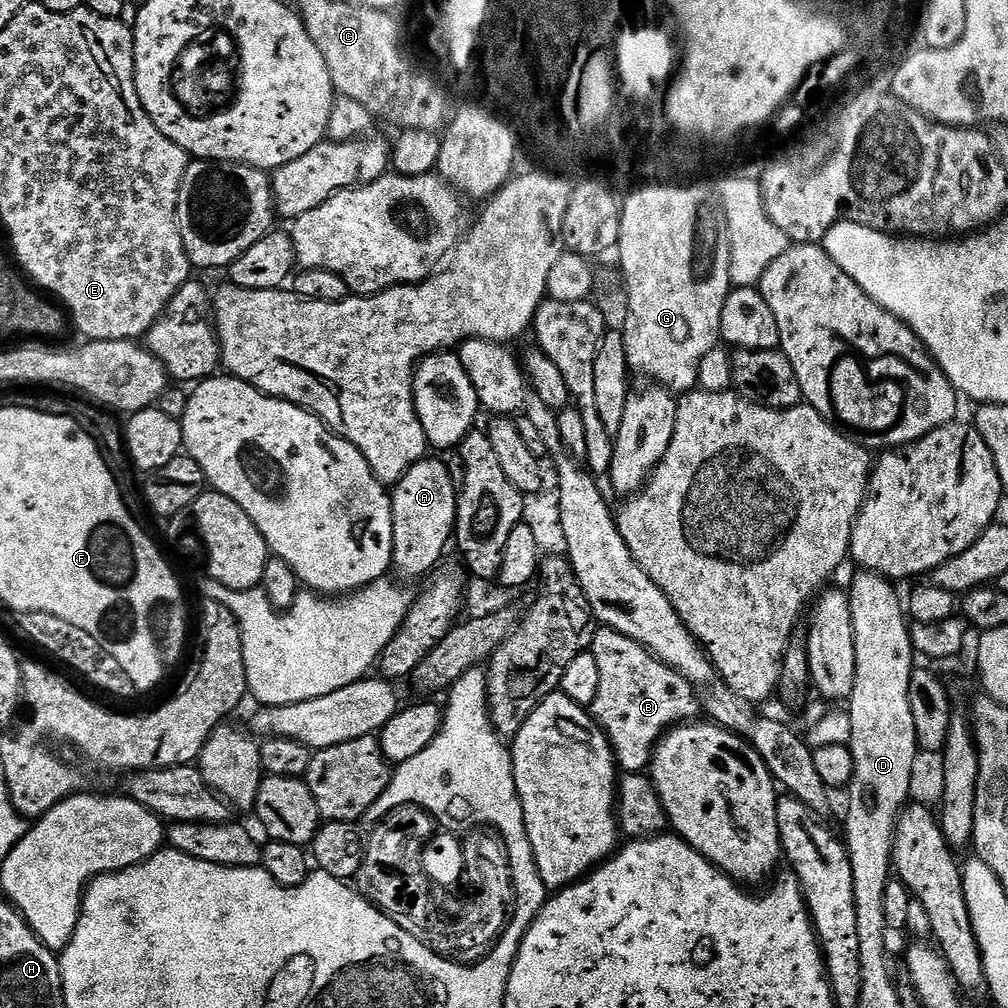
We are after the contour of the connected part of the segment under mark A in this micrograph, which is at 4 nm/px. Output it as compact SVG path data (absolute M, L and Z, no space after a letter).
M425 458L419 460L414 466L410 466L410 470L406 470L404 477L396 483L391 489L390 495L392 497L392 525L394 526L394 542L392 543L392 563L395 571L400 571L404 576L421 576L421 578L427 577L429 573L435 569L436 565L441 563L445 559L448 544L450 548L450 541L453 539L456 530L456 494L458 491L457 481L454 479L454 472L447 468L440 460L431 460L431 458Z

